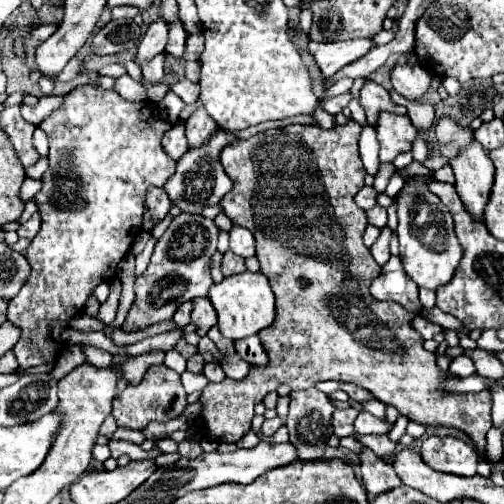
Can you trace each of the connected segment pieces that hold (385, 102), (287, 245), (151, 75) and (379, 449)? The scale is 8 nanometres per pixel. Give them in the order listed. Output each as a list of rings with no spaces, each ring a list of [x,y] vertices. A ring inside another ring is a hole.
[[[366,80],[362,90],[360,90],[360,104],[364,106],[366,110],[366,116],[368,116],[368,124],[372,128],[378,126],[378,116],[380,112],[394,112],[394,114],[406,114],[406,108],[404,106],[398,106],[390,100],[388,92],[378,86],[376,82],[370,82]]]
[[[354,120],[330,130],[290,124],[260,132],[248,140],[232,142],[220,152],[220,162],[234,184],[220,206],[234,224],[244,226],[254,234],[260,272],[270,280],[278,300],[278,318],[274,320],[274,326],[260,332],[262,344],[270,356],[266,366],[252,366],[250,374],[240,382],[226,378],[220,384],[210,382],[204,388],[200,398],[204,404],[204,434],[218,442],[238,442],[250,430],[254,418],[252,408],[280,384],[288,384],[292,390],[304,390],[322,380],[336,380],[366,388],[376,400],[396,406],[400,416],[406,416],[412,422],[462,430],[472,440],[478,456],[486,460],[486,432],[492,428],[490,390],[476,394],[448,394],[444,380],[450,378],[450,372],[440,370],[436,366],[436,354],[424,350],[424,338],[412,328],[414,312],[408,312],[396,302],[376,302],[368,292],[370,282],[380,276],[382,268],[362,242],[368,222],[364,210],[354,202],[366,176],[358,154],[360,132],[362,126]],[[298,278],[308,278],[312,286],[300,288]]]
[[[159,54],[149,62],[140,64],[143,77],[150,82],[161,82],[165,76],[163,55]]]
[[[356,434],[356,440],[358,440],[362,446],[370,448],[376,456],[392,454],[394,448],[396,448],[396,444],[394,444],[388,436],[360,436],[360,434]]]

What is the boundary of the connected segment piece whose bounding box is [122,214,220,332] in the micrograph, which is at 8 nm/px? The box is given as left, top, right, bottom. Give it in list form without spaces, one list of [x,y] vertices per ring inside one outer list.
[[[194,214],[176,216],[164,236],[154,246],[150,264],[142,276],[136,278],[136,300],[122,324],[124,332],[138,332],[158,322],[172,320],[176,308],[192,298],[206,298],[212,282],[212,256],[216,252],[220,228],[214,220]]]

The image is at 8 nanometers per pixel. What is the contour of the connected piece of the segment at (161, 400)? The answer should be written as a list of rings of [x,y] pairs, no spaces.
[[[160,364],[160,366],[152,366],[144,380],[136,386],[126,386],[116,398],[114,398],[114,408],[112,408],[112,416],[116,418],[118,426],[122,428],[132,428],[132,430],[144,430],[150,422],[168,422],[172,418],[178,418],[188,402],[186,402],[188,394],[184,392],[184,386],[180,382],[180,374],[170,370],[168,366]]]

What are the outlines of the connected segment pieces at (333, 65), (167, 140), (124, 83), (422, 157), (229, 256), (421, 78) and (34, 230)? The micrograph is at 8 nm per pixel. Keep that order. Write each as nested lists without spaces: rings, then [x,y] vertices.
[[[354,38],[354,40],[344,40],[344,42],[330,42],[330,44],[322,44],[322,42],[308,44],[310,54],[314,56],[316,64],[320,66],[326,78],[334,76],[346,64],[352,64],[358,58],[366,56],[372,48],[374,48],[372,38]]]
[[[184,124],[182,126],[174,126],[170,128],[164,138],[162,138],[162,146],[166,150],[166,154],[172,158],[172,160],[180,160],[182,154],[188,150],[186,148],[186,134],[184,134]]]
[[[124,74],[124,76],[120,76],[120,78],[116,80],[114,90],[118,90],[118,92],[122,94],[122,98],[126,98],[126,100],[130,100],[130,102],[142,102],[142,100],[146,100],[146,90],[144,90],[144,86],[142,86],[140,82],[132,80],[128,74]]]
[[[417,131],[416,140],[414,141],[412,147],[412,152],[413,161],[424,165],[427,158],[427,148],[422,136],[422,132]]]
[[[230,250],[224,254],[220,268],[222,268],[222,274],[224,274],[224,276],[240,274],[240,272],[246,270],[246,266],[244,266],[244,258],[238,258],[238,256],[236,256],[234,252],[230,252]]]
[[[394,64],[390,70],[392,88],[408,100],[420,100],[424,96],[424,92],[428,90],[430,80],[432,80],[432,74],[426,68],[422,68],[420,64],[416,64],[416,66]]]
[[[34,214],[28,222],[24,222],[24,224],[18,228],[18,236],[32,240],[32,238],[38,234],[38,230],[40,230],[40,214]]]

